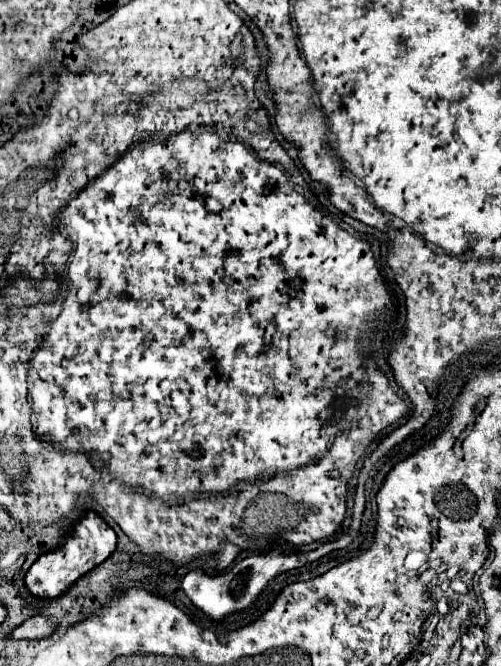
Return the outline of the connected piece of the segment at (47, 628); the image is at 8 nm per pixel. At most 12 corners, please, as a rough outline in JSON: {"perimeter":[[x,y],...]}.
{"perimeter":[[31,617],[11,635],[45,639],[55,629],[53,619]]}

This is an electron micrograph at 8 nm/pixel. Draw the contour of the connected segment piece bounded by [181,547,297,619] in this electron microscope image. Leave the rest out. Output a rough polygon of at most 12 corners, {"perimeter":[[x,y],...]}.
{"perimeter":[[281,547],[181,585],[203,613],[247,609],[275,575],[297,567]]}

